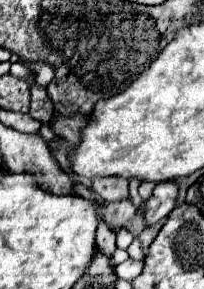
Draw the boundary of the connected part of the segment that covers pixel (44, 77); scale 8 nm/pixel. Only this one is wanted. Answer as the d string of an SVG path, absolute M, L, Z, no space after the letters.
M20 60L20 62L29 67L36 67L36 69L38 69L38 71L36 71L36 83L38 83L38 85L47 85L50 83L50 80L53 80L55 75L54 69L47 63L28 62L24 60Z

